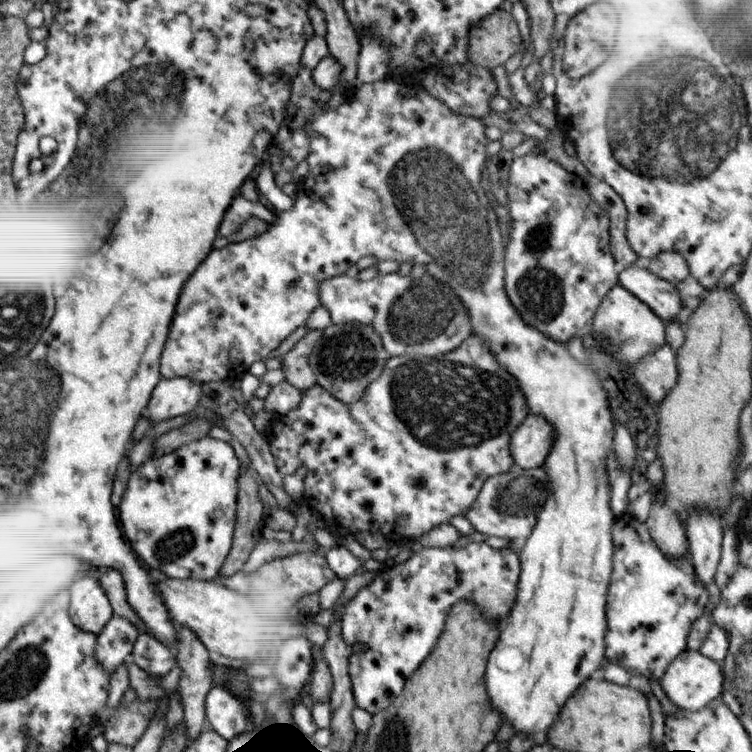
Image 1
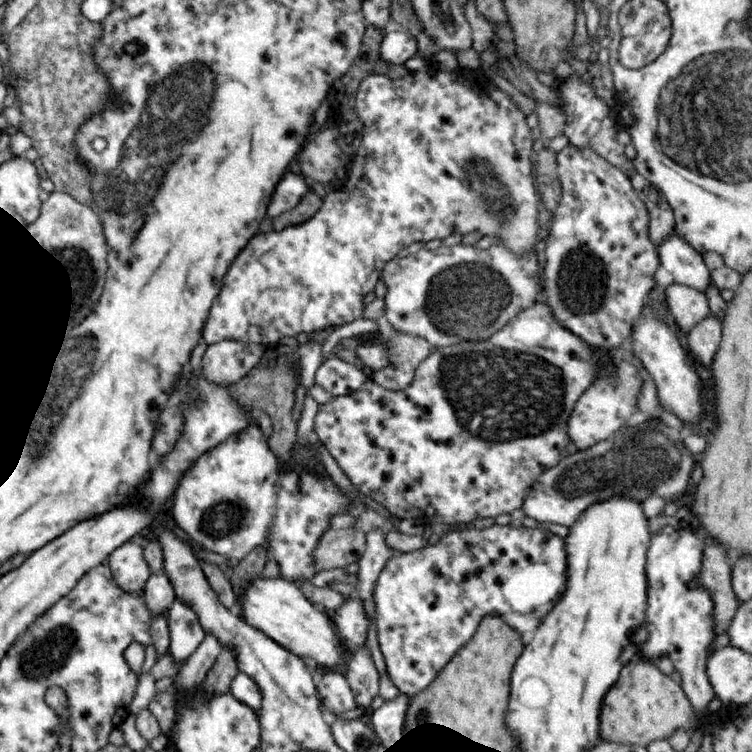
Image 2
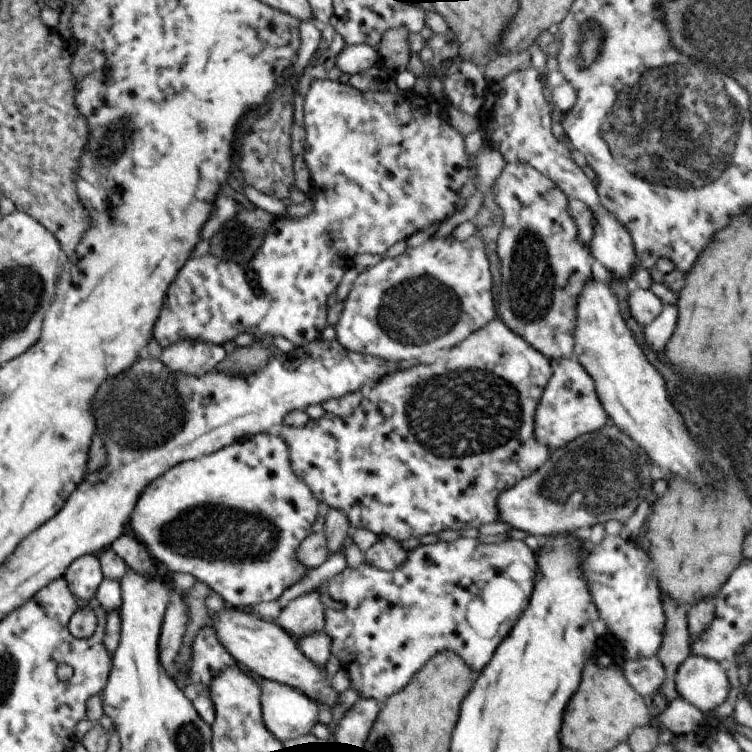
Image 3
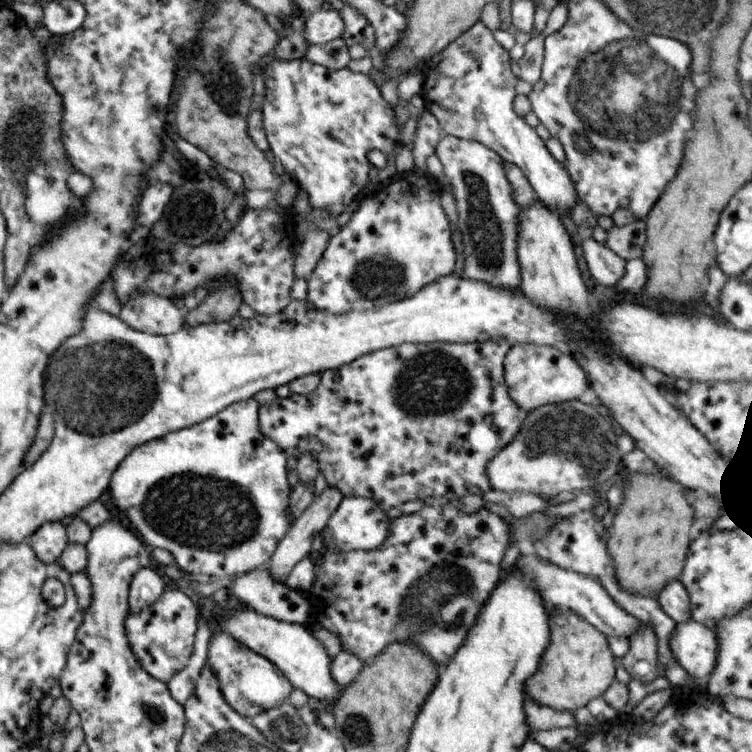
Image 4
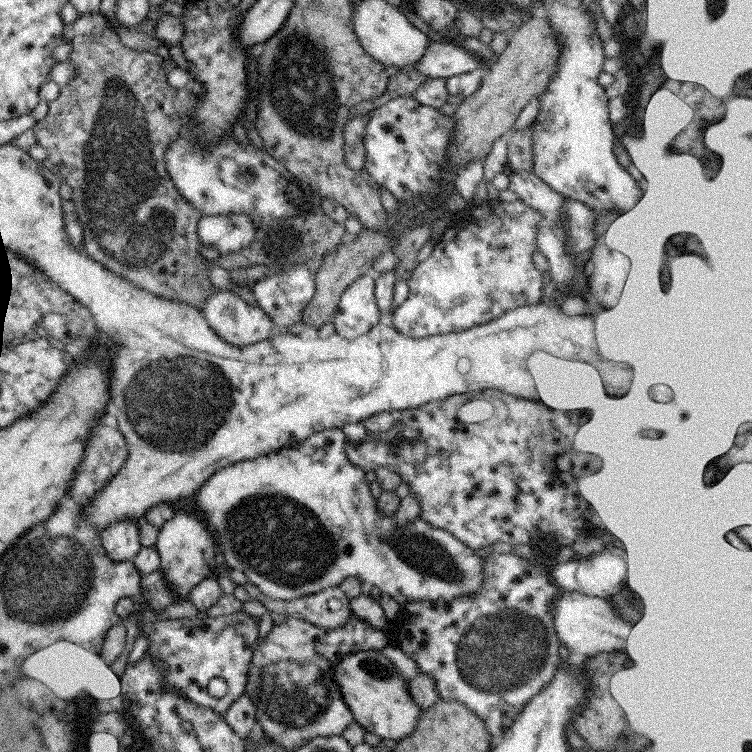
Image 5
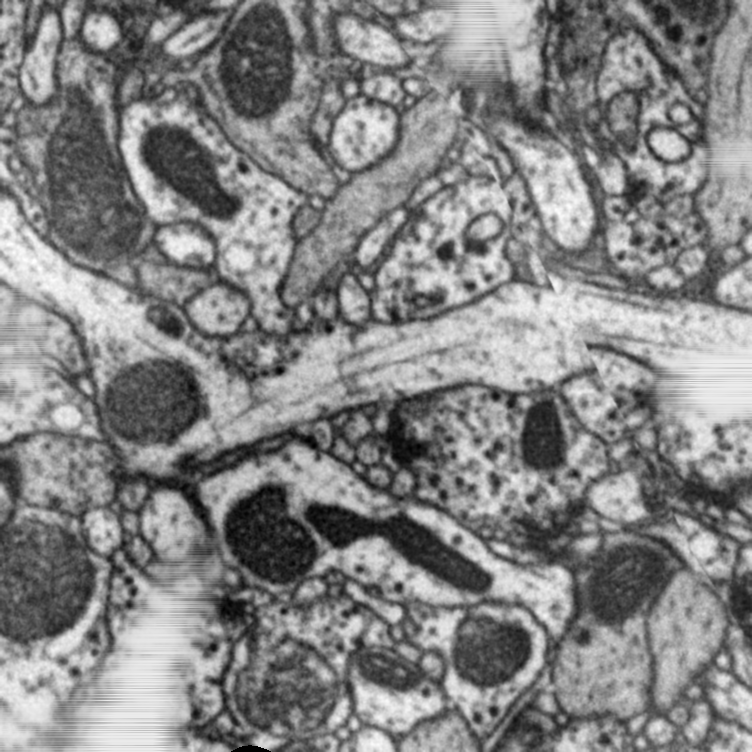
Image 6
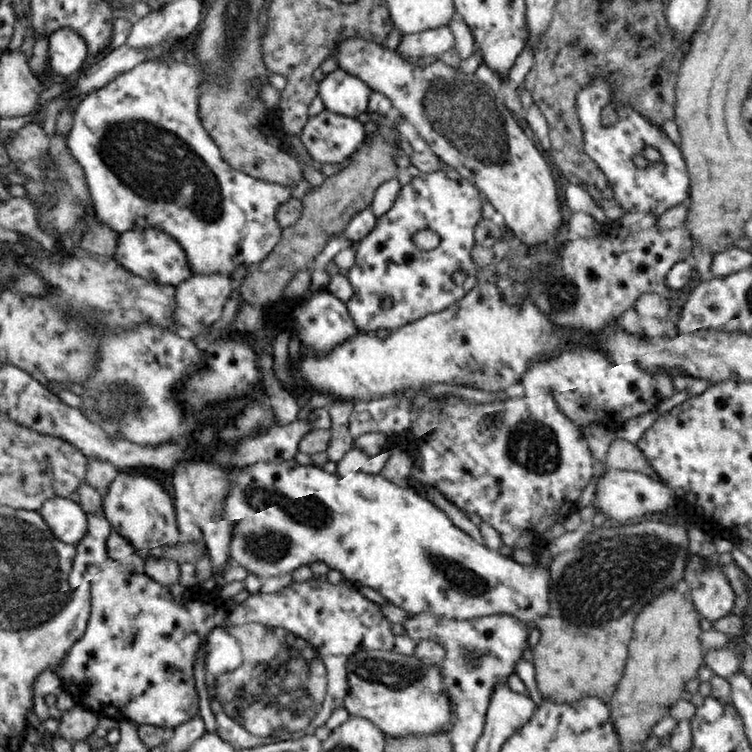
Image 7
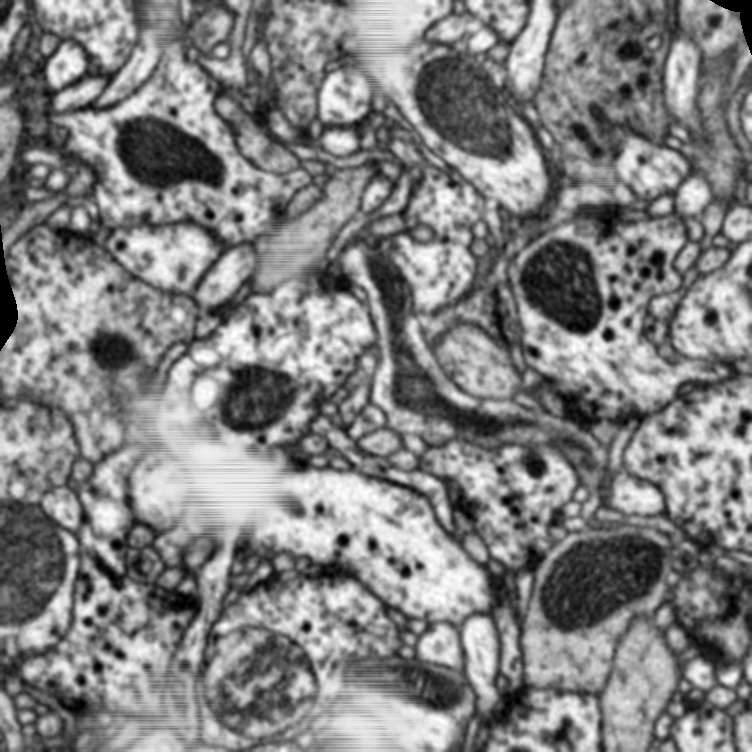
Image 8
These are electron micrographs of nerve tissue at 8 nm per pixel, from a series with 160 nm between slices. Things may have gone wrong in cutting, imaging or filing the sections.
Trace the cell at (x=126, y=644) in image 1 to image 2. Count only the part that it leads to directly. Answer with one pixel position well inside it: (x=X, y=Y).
(x=159, y=594)

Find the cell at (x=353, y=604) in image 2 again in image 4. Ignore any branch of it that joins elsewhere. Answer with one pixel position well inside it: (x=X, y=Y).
(x=297, y=545)

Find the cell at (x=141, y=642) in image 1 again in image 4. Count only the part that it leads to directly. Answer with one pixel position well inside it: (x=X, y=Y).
(x=128, y=718)

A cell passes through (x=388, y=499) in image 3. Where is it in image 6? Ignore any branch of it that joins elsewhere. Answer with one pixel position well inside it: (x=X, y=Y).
(x=499, y=460)

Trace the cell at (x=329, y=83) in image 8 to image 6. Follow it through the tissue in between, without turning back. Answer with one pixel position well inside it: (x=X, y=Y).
(x=387, y=88)

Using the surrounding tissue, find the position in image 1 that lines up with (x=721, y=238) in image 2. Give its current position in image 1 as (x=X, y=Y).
(x=667, y=241)

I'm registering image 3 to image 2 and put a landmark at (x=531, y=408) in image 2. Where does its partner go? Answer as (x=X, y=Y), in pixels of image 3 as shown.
(x=486, y=423)

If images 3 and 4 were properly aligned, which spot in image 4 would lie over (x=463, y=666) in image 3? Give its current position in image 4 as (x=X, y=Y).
(x=433, y=635)

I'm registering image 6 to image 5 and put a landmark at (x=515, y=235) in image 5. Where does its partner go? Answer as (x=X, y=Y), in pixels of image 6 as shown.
(x=485, y=222)

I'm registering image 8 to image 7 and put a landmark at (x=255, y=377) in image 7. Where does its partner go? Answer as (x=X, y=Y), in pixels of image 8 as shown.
(x=265, y=373)

